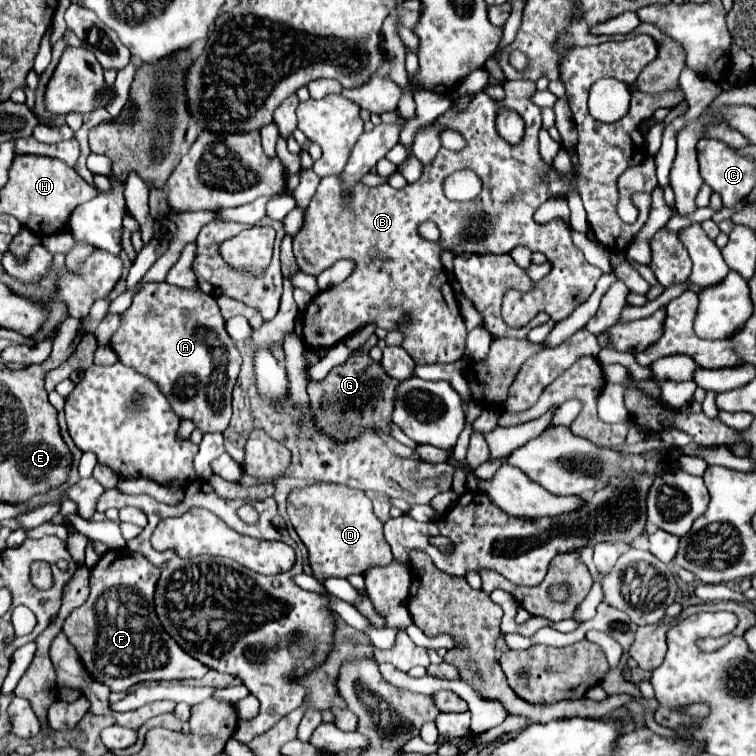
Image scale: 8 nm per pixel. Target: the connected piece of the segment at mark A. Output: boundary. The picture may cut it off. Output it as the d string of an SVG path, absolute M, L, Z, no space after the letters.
M169 283L145 285L133 297L131 307L121 315L121 325L111 339L111 349L117 353L119 361L157 381L181 419L193 419L195 427L205 433L223 433L227 429L231 419L231 391L241 369L241 355L231 337L227 337L225 321L211 295L203 293L199 287L179 289Z

